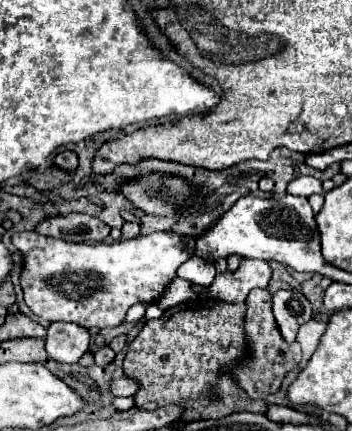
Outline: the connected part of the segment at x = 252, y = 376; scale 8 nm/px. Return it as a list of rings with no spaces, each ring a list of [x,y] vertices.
[[[254,288],[248,298],[246,298],[246,338],[248,338],[248,348],[250,348],[250,360],[244,366],[234,366],[230,368],[230,372],[236,374],[238,384],[242,390],[248,392],[248,396],[252,398],[266,398],[270,394],[274,394],[284,376],[298,366],[298,362],[302,360],[302,352],[300,352],[300,344],[292,342],[288,344],[276,324],[276,318],[272,314],[272,294],[266,288]]]

